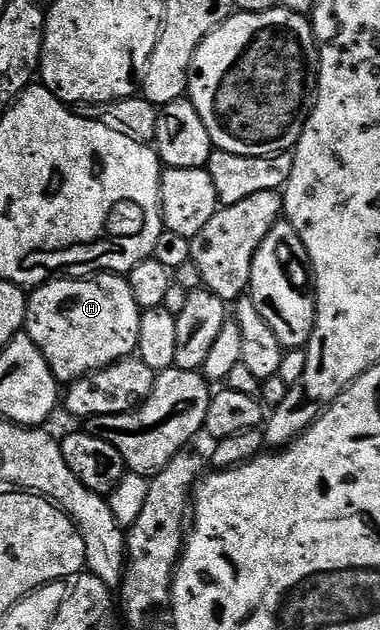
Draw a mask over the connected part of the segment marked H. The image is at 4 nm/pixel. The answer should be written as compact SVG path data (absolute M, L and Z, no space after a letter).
M101 273L91 279L53 279L35 286L27 298L28 310L24 316L23 332L42 351L57 382L71 383L80 377L94 375L98 370L135 354L142 310L123 276Z

